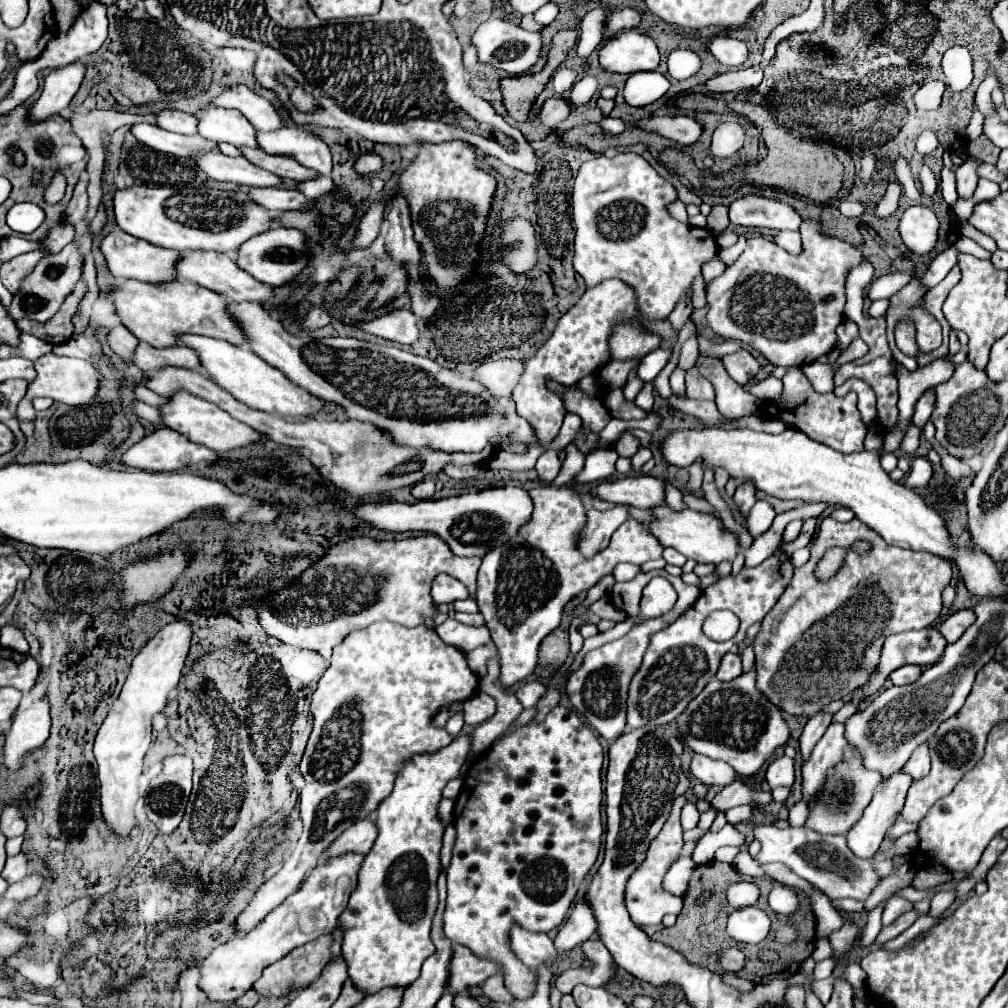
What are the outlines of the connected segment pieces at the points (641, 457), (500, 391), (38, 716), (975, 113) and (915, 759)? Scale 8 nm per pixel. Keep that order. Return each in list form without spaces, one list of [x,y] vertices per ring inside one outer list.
[[[641,446],[641,450],[637,450],[637,454],[631,458],[631,462],[633,462],[633,472],[639,474],[639,472],[641,472],[641,466],[643,466],[647,460],[651,460],[651,458],[653,458],[651,448]]]
[[[503,358],[495,362],[485,362],[473,370],[473,380],[481,382],[495,398],[511,398],[513,386],[517,386],[525,364],[515,358]]]
[[[35,698],[27,708],[19,708],[15,712],[13,726],[7,732],[3,764],[9,770],[17,770],[29,752],[45,744],[49,738],[49,728],[51,716],[49,702],[45,698]]]
[[[974,104],[972,108],[972,118],[966,128],[966,138],[968,142],[976,139],[983,132],[983,121],[983,115]]]
[[[927,744],[919,746],[911,758],[907,760],[907,764],[903,766],[903,772],[909,774],[913,778],[913,782],[917,782],[919,778],[927,776],[929,774],[929,750],[927,750]]]

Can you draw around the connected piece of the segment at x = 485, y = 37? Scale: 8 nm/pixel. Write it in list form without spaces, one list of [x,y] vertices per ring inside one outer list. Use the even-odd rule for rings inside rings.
[[[489,18],[487,22],[483,22],[473,36],[473,44],[477,48],[477,60],[479,62],[501,68],[501,70],[509,72],[511,76],[521,76],[531,66],[535,66],[539,56],[541,56],[541,48],[543,48],[541,32],[523,30],[519,24],[503,20],[503,18]]]

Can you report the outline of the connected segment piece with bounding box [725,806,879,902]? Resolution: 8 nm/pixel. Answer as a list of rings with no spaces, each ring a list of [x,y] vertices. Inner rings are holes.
[[[737,806],[725,812],[727,822],[731,824],[749,824],[753,828],[753,834],[757,840],[761,840],[763,848],[757,854],[757,862],[781,862],[787,868],[791,868],[797,876],[817,886],[825,896],[831,900],[835,898],[855,898],[865,902],[871,894],[871,890],[877,886],[879,876],[871,868],[869,860],[861,860],[853,856],[853,852],[847,848],[845,836],[831,836],[831,834],[817,834],[815,830],[805,830],[805,826],[799,828],[785,828],[779,830],[775,826],[763,826],[757,824],[751,812],[751,806]]]

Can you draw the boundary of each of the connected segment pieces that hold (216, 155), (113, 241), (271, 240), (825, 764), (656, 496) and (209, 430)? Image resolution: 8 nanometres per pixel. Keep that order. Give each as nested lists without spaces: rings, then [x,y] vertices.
[[[209,152],[195,156],[197,166],[213,180],[227,180],[249,188],[277,188],[281,178],[269,170],[251,164],[247,158],[231,158],[221,152]]]
[[[115,228],[107,238],[101,242],[101,250],[107,258],[107,266],[115,278],[133,278],[149,284],[159,284],[159,282],[173,282],[177,280],[177,262],[181,260],[181,252],[177,250],[167,250],[155,244],[149,244],[141,238],[135,238],[121,228]]]
[[[281,226],[271,228],[265,234],[253,236],[239,248],[237,264],[239,268],[243,268],[245,272],[249,272],[261,282],[267,282],[271,286],[285,286],[293,282],[301,274],[301,270],[309,264],[307,238],[301,230],[295,230],[295,228],[281,228]]]
[[[831,724],[823,738],[817,742],[811,758],[803,764],[803,800],[809,804],[825,786],[827,772],[843,758],[847,740],[843,736],[843,724]]]
[[[627,476],[623,480],[605,482],[589,494],[607,502],[629,504],[635,508],[657,508],[665,504],[665,486],[669,480],[655,476]]]
[[[177,392],[163,408],[163,422],[165,426],[185,434],[191,442],[195,444],[203,444],[209,446],[215,452],[227,452],[227,450],[235,450],[235,448],[247,448],[251,444],[257,442],[265,442],[267,436],[263,436],[261,432],[253,430],[251,426],[247,426],[245,422],[239,422],[237,418],[233,418],[229,412],[221,410],[219,406],[215,406],[213,402],[207,402],[203,398],[197,398],[189,392]]]

